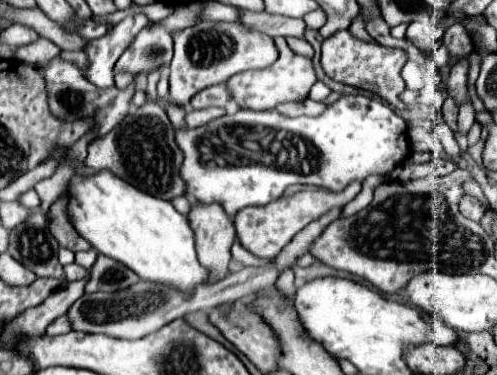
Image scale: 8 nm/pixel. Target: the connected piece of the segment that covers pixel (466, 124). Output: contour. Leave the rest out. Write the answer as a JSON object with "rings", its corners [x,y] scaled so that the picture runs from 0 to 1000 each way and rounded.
{"rings":[[[942,264],[942,275],[934,275],[922,301],[922,355],[942,355],[950,328],[954,328],[954,285]]]}

